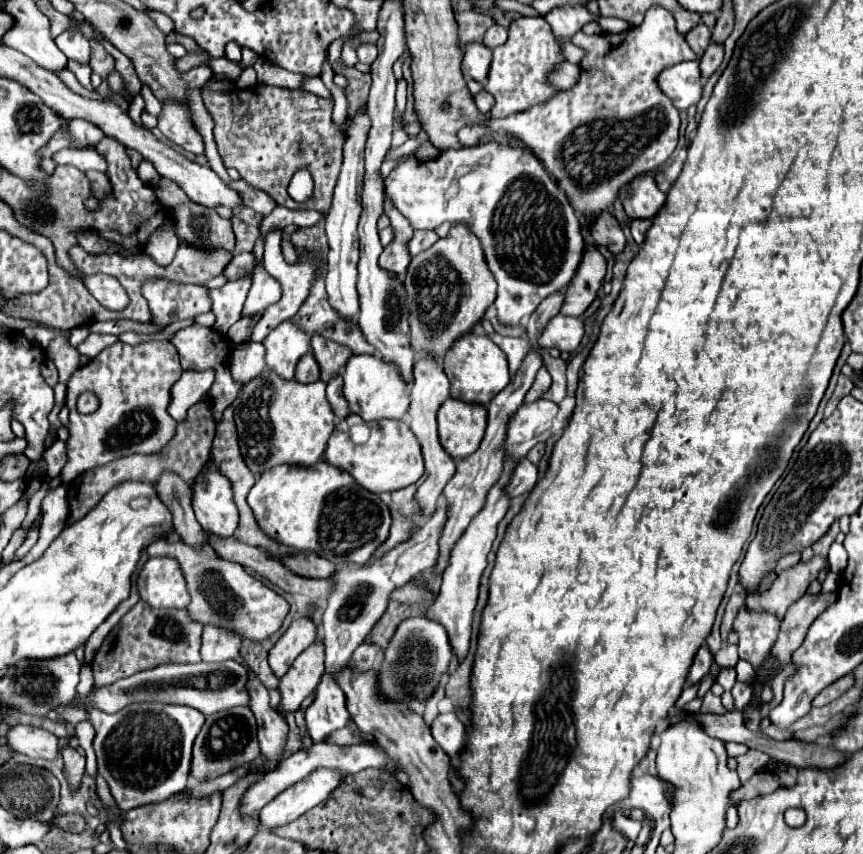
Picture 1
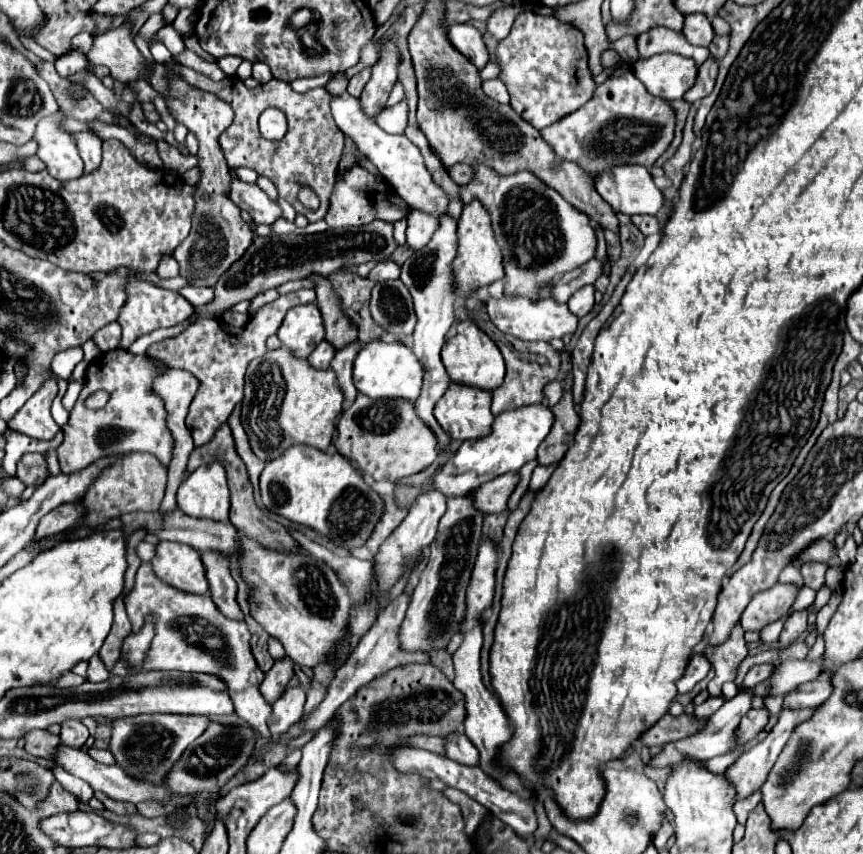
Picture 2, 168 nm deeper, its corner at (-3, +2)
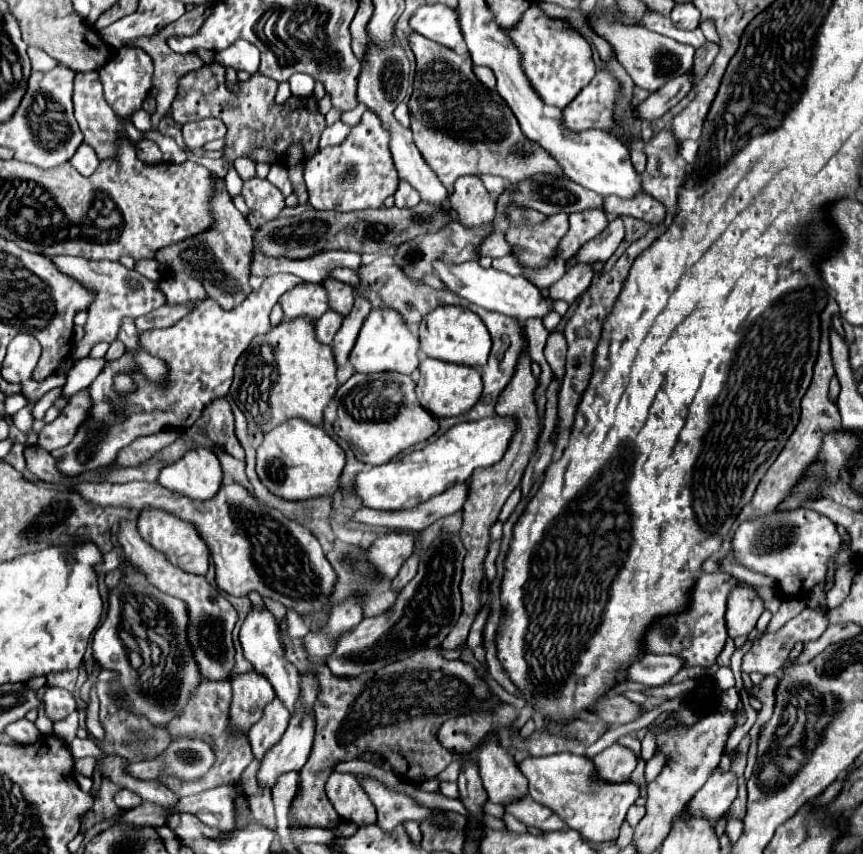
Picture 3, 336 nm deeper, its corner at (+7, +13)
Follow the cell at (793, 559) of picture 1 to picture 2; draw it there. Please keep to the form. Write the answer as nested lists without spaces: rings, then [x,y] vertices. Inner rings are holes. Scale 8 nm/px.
[[[794,566],[786,567],[780,573],[778,582],[784,583],[784,584],[798,585],[798,587],[803,586],[803,578],[802,578],[802,575],[800,573],[800,570]]]

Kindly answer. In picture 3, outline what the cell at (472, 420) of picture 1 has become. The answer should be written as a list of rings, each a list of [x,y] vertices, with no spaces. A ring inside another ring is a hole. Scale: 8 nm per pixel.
[[[422,358],[418,370],[420,378],[416,382],[416,398],[428,412],[438,418],[462,416],[480,400],[482,378],[480,372],[472,366],[456,366],[450,362],[440,362],[436,358]]]

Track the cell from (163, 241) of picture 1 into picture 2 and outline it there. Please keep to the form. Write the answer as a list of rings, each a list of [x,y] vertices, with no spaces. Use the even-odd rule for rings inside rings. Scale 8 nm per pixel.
[[[164,255],[158,263],[158,269],[156,269],[156,275],[160,279],[170,279],[170,277],[176,277],[178,275],[178,263],[176,259],[172,259],[172,255]]]

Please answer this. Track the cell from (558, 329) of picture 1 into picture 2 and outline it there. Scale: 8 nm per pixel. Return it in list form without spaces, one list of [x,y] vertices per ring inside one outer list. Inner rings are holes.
[[[502,297],[502,299],[488,299],[486,311],[492,319],[492,323],[502,331],[510,333],[522,341],[546,341],[562,339],[564,335],[574,335],[578,327],[578,317],[566,307],[558,305],[556,301],[550,301],[550,297],[542,297],[542,301],[526,301],[526,297]]]

